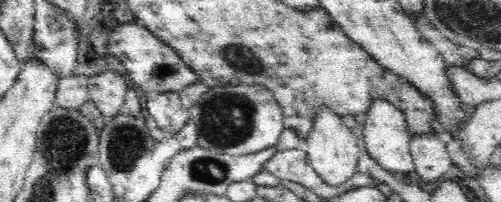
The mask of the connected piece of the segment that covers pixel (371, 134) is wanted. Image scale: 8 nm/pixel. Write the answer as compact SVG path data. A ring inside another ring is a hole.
M374 99L368 105L366 111L366 123L364 123L364 140L367 153L375 159L384 169L392 173L403 173L408 175L415 167L411 152L411 134L408 131L408 122L404 112L396 107L391 101L385 99Z

